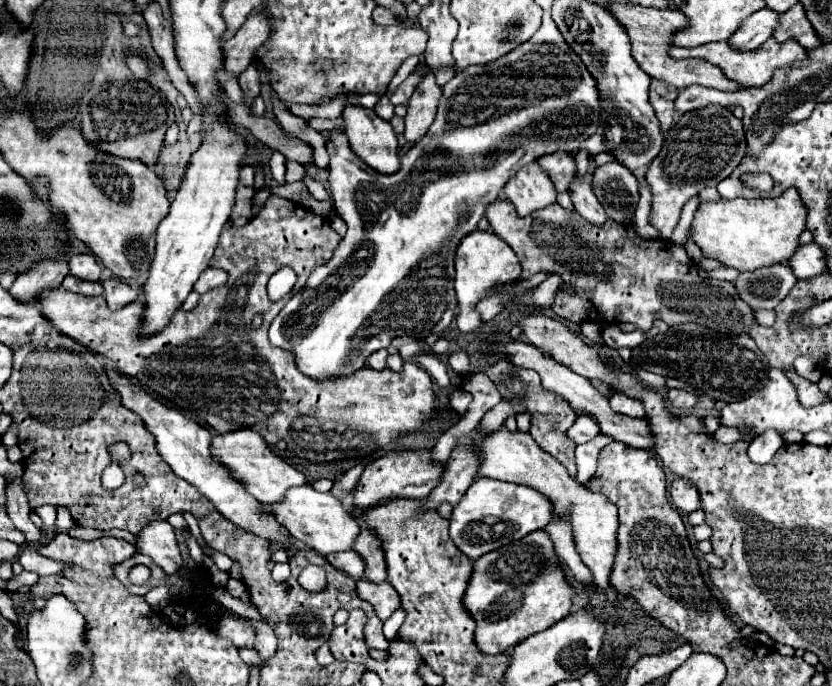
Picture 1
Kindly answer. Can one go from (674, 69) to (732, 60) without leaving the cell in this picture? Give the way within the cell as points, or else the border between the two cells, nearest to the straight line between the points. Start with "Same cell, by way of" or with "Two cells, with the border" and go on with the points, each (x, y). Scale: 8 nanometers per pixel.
Two cells, with the border (669, 51), (668, 57), (671, 58), (698, 58), (700, 61), (707, 61), (710, 65), (721, 69), (722, 75), (725, 75), (730, 81)

